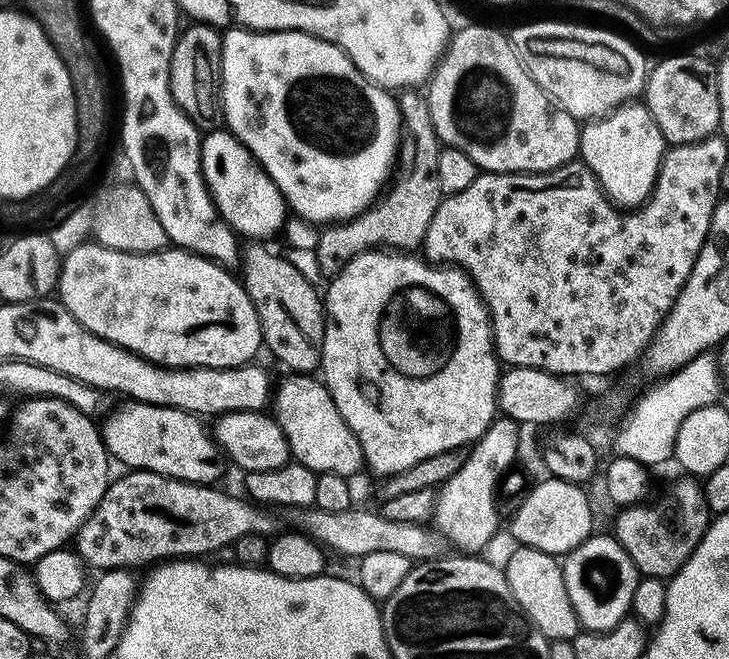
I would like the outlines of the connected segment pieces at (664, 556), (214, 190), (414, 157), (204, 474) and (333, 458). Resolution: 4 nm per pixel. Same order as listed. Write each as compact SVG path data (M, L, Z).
M696 478L676 480L661 496L653 495L632 507L621 507L616 513L616 541L630 554L630 562L641 577L667 581L688 561L710 523L708 503L701 481Z
M212 130L200 141L200 157L202 158L202 170L204 181L212 201L216 203L216 209L220 211L220 217L227 222L229 228L241 237L249 236L252 242L268 242L271 236L281 231L286 221L286 205L284 195L278 190L276 183L265 174L264 167L256 161L246 150L243 142L232 132L227 130Z
M401 91L398 103L403 131L407 139L408 136L412 139L412 153L408 156L408 165L400 177L397 175L391 181L390 187L372 207L350 221L325 227L319 233L315 251L318 266L325 277L333 278L339 275L355 256L363 252L419 249L426 238L426 230L430 230L430 218L434 218L434 210L438 210L442 199L438 180L438 158L442 145L430 118L427 99L419 91Z
M124 402L121 408L110 412L103 417L105 420L104 424L102 420L102 435L108 455L115 463L117 460L118 463L125 464L123 467L128 470L153 472L195 484L215 485L219 481L216 479L224 472L226 457L216 444L215 435L209 429L208 432L204 429L205 421L201 417L186 410L139 402Z
M288 374L285 377L274 388L274 418L286 434L291 459L317 474L329 472L355 477L355 472L365 467L364 451L346 418L338 414L338 406L334 406L334 398L330 398L323 379L312 374Z

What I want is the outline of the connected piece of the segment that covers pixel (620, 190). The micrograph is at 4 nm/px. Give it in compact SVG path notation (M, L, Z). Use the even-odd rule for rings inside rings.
M629 102L607 116L589 120L580 130L579 159L596 176L608 199L621 210L635 210L652 195L665 151L666 141L662 130L658 130L658 122L654 122L647 107L640 102Z

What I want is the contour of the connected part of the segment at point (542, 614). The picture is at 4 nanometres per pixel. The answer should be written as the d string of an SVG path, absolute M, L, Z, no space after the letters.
M516 546L513 549L508 556L508 561L502 564L502 571L518 606L528 617L528 621L550 642L572 641L581 631L580 619L574 614L574 606L570 606L570 594L566 594L561 561L537 548Z

